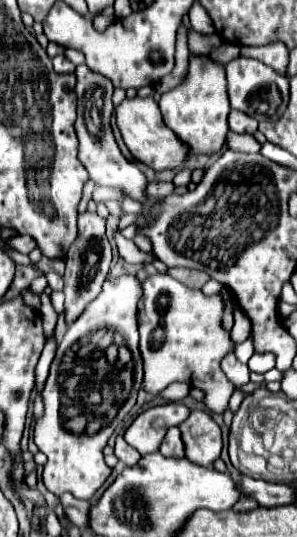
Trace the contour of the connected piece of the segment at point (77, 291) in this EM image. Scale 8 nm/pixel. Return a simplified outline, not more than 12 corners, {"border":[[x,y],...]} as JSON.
{"border":[[85,212],[63,274],[67,324],[109,274],[105,220]]}

